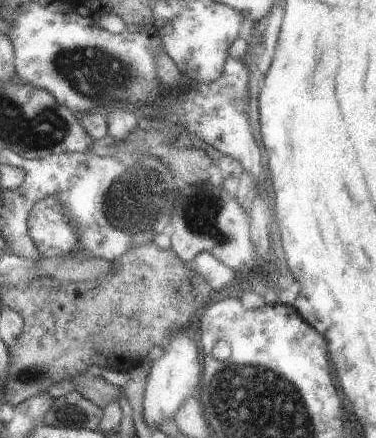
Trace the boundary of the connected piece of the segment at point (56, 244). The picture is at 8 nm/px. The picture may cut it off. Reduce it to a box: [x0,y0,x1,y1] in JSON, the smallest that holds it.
[27,198,79,257]

